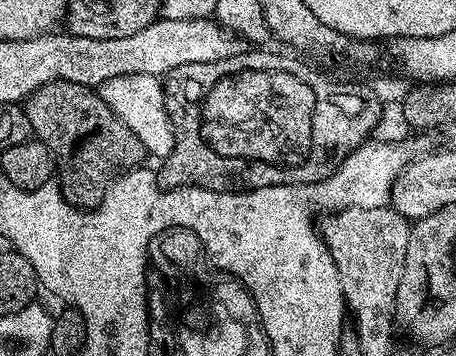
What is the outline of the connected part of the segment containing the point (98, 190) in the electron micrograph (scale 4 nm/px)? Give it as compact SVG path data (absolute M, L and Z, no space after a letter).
M57 79L39 88L34 95L30 95L23 104L27 117L33 126L33 133L41 140L53 156L55 179L59 184L63 197L73 207L92 209L103 201L109 192L109 187L120 175L142 166L141 162L147 159L147 152L143 141L111 113L111 109L101 100L100 94L92 87L84 87L78 83L71 83Z

